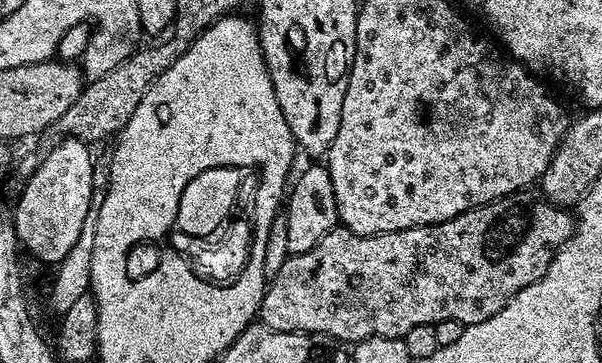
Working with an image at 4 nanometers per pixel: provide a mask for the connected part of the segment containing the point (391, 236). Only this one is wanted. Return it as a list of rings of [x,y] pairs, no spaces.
[[[527,193],[520,194],[510,201],[486,203],[484,207],[475,207],[472,211],[461,213],[449,221],[441,221],[424,227],[410,227],[400,231],[390,231],[380,235],[358,235],[340,225],[334,231],[325,233],[325,237],[321,237],[321,241],[317,241],[317,245],[313,245],[313,249],[309,249],[309,253],[288,255],[285,265],[281,265],[281,269],[275,275],[270,276],[269,282],[266,284],[263,300],[259,306],[258,318],[269,329],[277,329],[285,333],[302,331],[304,335],[312,337],[332,335],[333,338],[340,339],[341,342],[348,343],[348,345],[354,345],[362,341],[362,339],[368,339],[368,337],[401,339],[405,333],[409,333],[409,329],[414,329],[416,325],[425,325],[426,323],[434,325],[450,319],[456,319],[466,325],[480,323],[496,315],[521,289],[525,289],[529,285],[536,283],[541,277],[545,277],[555,252],[565,245],[565,241],[570,237],[571,232],[575,230],[575,225],[576,220],[570,210],[556,207],[554,203],[549,203],[542,197],[530,199]]]

